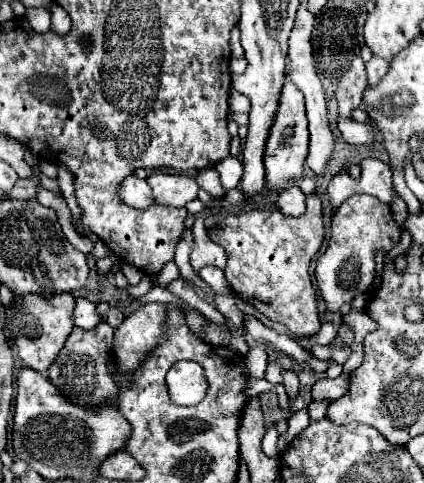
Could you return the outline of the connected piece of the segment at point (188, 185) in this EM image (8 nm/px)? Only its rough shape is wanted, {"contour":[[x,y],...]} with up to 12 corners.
{"contour":[[152,173],[158,205],[184,207],[200,191],[196,177]]}

